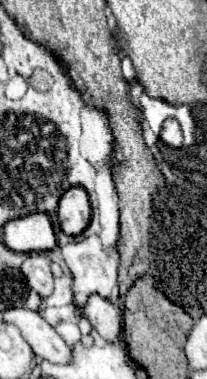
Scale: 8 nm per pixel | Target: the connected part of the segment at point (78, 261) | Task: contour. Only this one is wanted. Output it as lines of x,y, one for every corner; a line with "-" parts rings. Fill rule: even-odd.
90,236
90,238
78,240
78,242
66,244
62,248
62,256
64,256
64,262
68,264
68,268
72,272
72,292
74,292
76,308
84,308
90,294
98,294
102,298
110,298
110,292
116,286
116,278
118,278
120,254
118,254
116,246
104,250
102,244
100,244
100,238
98,236

